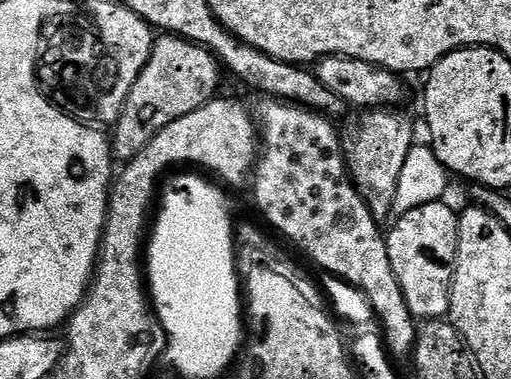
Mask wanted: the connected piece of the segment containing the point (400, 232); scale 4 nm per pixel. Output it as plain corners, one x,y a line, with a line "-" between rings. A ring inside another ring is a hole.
438,200
429,202
429,206
417,206
417,210
409,210
394,222
396,224
391,232
389,228
386,233
389,262
393,266
393,274
397,274
401,294
405,294
405,302
412,316
419,322
446,317
451,310
451,279
455,276
455,255
459,252
459,217
456,209

